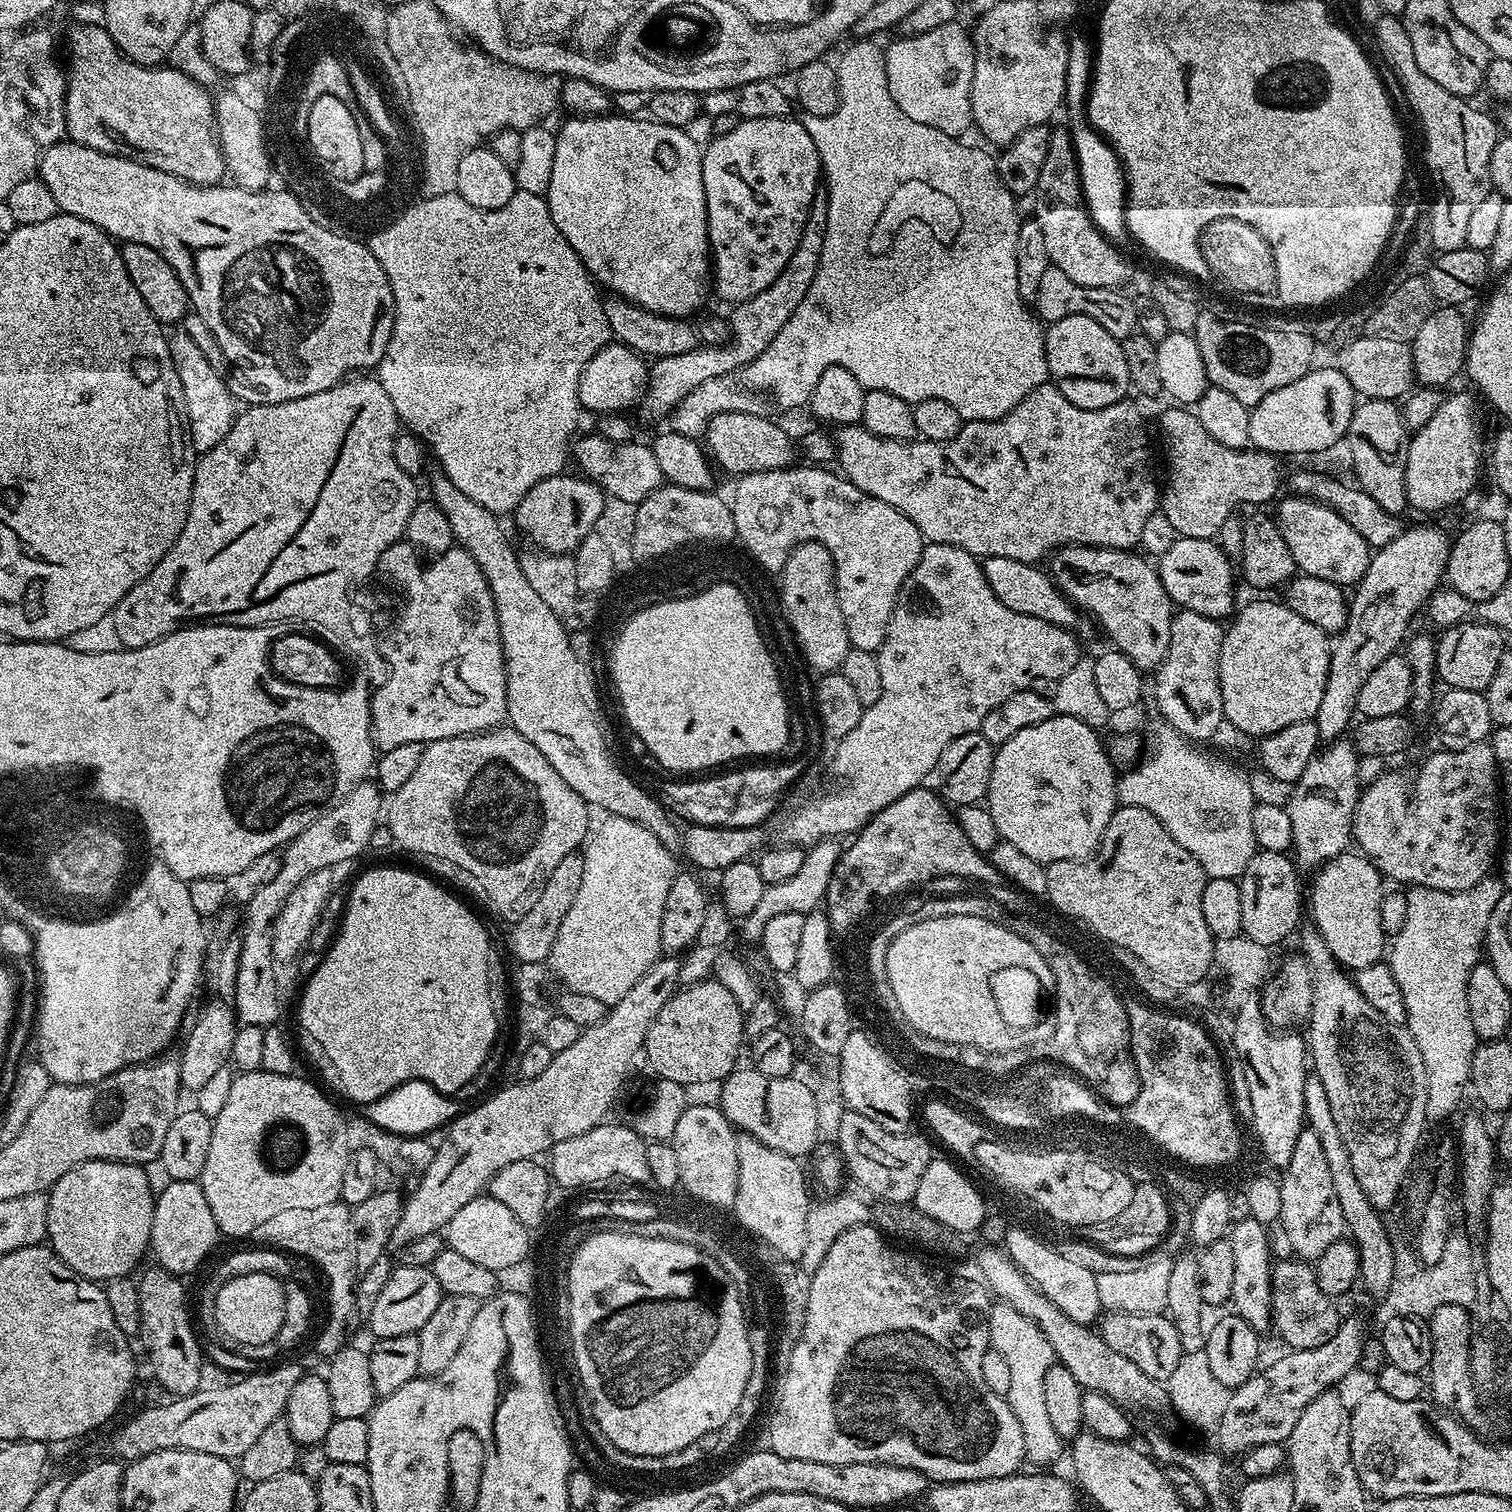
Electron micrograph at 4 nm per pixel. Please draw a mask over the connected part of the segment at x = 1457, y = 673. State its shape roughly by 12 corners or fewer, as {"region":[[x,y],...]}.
{"region":[[1469,618],[1439,633],[1436,675],[1487,693],[1505,633]]}

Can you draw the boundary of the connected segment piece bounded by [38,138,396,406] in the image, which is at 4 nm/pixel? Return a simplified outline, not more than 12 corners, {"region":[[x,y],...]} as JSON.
{"region":[[67,138],[63,215],[150,246],[245,405],[375,369],[363,239],[291,191],[191,184]]}

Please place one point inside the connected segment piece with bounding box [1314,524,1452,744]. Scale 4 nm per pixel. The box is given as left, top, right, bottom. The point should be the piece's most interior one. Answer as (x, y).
(1402, 575)

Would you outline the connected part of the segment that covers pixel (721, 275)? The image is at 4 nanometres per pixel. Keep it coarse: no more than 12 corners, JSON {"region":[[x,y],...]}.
{"region":[[791,115],[703,149],[710,272],[728,306],[782,274],[822,169]]}

